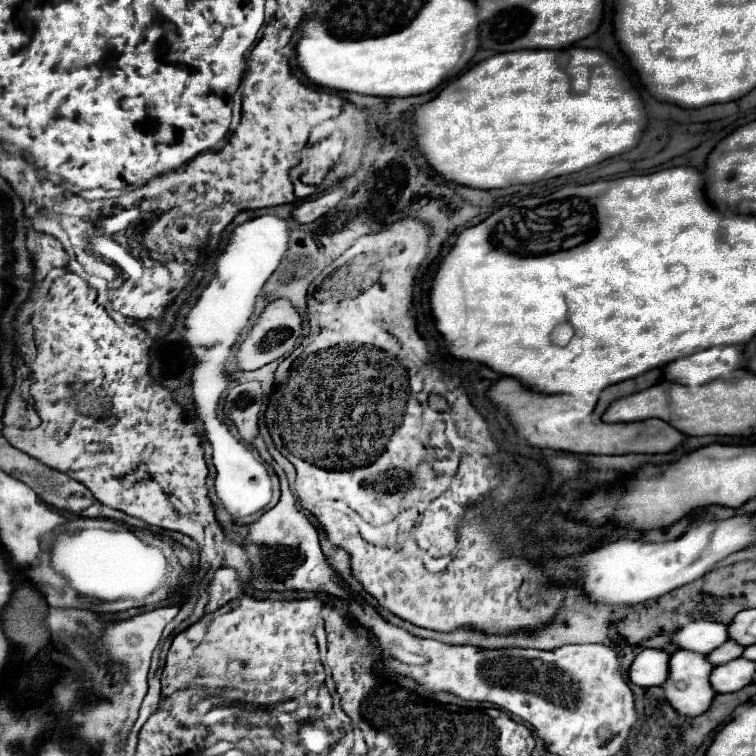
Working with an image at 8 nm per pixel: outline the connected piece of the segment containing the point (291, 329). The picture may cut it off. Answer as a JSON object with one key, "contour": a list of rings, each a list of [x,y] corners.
{"contour":[[[277,298],[277,300],[269,302],[265,312],[261,314],[259,322],[253,326],[253,330],[249,332],[245,342],[239,346],[237,362],[239,362],[241,370],[257,370],[273,360],[279,360],[283,356],[291,354],[295,340],[301,336],[301,332],[303,332],[303,318],[301,318],[299,310],[287,298]]]}

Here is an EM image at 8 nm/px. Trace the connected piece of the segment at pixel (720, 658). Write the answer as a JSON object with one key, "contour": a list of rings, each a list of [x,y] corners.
{"contour":[[[727,640],[723,646],[715,648],[715,650],[707,656],[707,660],[713,662],[713,666],[721,666],[721,664],[727,664],[727,662],[731,662],[731,660],[735,660],[735,658],[741,658],[743,650],[745,650],[745,646],[739,646],[737,642]]]}

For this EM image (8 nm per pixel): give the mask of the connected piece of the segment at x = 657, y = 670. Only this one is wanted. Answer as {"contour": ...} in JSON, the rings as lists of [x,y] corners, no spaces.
{"contour":[[[643,650],[629,668],[631,682],[643,688],[663,686],[669,678],[669,658],[671,656],[663,650]]]}

